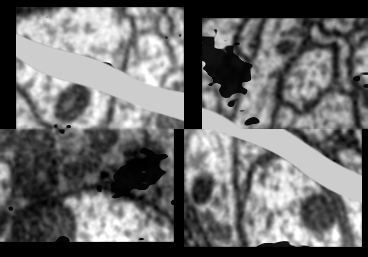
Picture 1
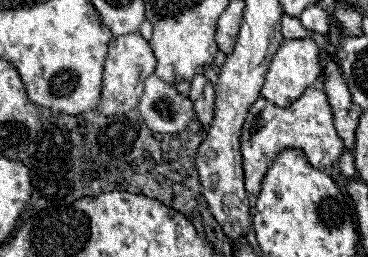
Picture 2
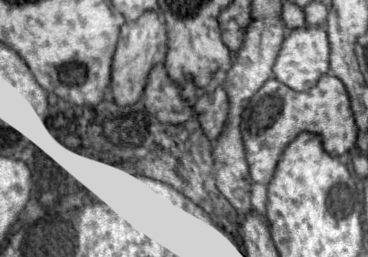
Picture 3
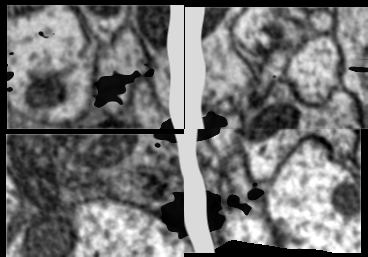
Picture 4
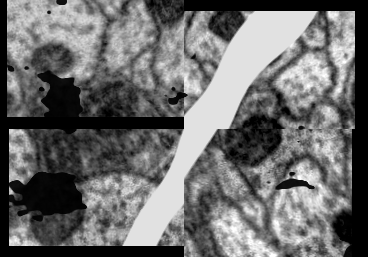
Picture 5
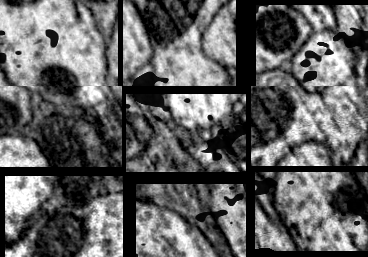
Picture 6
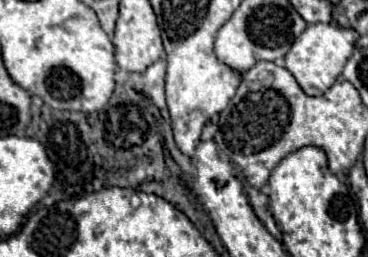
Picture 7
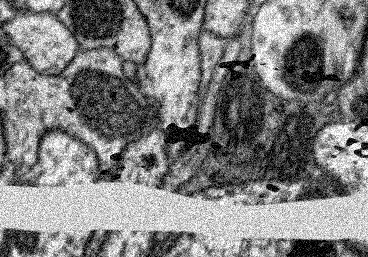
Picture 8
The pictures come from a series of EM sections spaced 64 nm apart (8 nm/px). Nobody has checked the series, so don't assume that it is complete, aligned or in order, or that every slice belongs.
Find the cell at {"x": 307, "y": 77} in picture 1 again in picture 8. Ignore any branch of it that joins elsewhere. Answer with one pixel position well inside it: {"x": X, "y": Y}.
{"x": 48, "y": 46}

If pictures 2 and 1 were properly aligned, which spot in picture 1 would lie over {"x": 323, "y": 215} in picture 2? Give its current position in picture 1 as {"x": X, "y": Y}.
{"x": 312, "y": 215}

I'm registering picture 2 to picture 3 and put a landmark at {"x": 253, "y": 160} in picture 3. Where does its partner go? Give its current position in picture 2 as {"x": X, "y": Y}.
{"x": 246, "y": 168}

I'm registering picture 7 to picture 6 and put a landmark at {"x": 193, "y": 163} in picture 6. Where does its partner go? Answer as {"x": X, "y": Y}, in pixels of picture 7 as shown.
{"x": 190, "y": 155}

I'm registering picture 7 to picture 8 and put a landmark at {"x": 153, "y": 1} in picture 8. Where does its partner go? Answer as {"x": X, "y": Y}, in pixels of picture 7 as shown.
{"x": 214, "y": 16}

